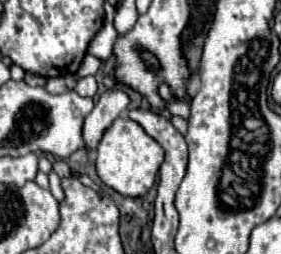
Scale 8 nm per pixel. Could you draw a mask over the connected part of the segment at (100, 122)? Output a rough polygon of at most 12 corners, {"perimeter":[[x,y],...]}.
{"perimeter":[[123,90],[101,94],[83,124],[85,148],[97,148],[103,132],[129,104]]}

